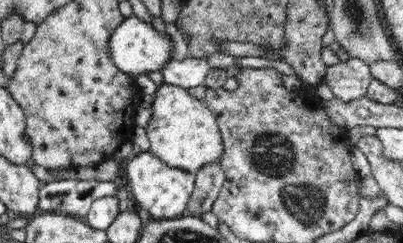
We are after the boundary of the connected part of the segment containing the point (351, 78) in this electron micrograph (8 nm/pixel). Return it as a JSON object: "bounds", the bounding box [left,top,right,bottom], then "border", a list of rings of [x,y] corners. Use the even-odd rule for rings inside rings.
{"bounds":[324,60,373,102],"border":[[[348,60],[328,67],[324,80],[336,97],[348,102],[367,96],[373,76],[362,60]]]}

